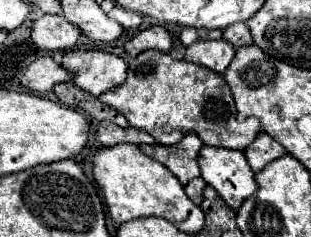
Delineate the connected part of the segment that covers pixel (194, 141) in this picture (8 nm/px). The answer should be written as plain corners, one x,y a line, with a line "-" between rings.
189,132
181,142
173,144
173,146
155,144
153,154
151,154
157,162
167,166
181,180
187,196
195,204
201,204
201,194
207,186
201,178
201,170
197,164
201,146
203,146
203,142
197,138
197,134

